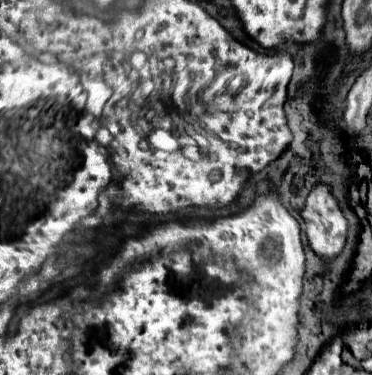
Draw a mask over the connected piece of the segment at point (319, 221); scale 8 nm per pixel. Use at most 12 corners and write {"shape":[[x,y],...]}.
{"shape":[[318,185],[302,209],[312,249],[332,259],[348,223]]}

